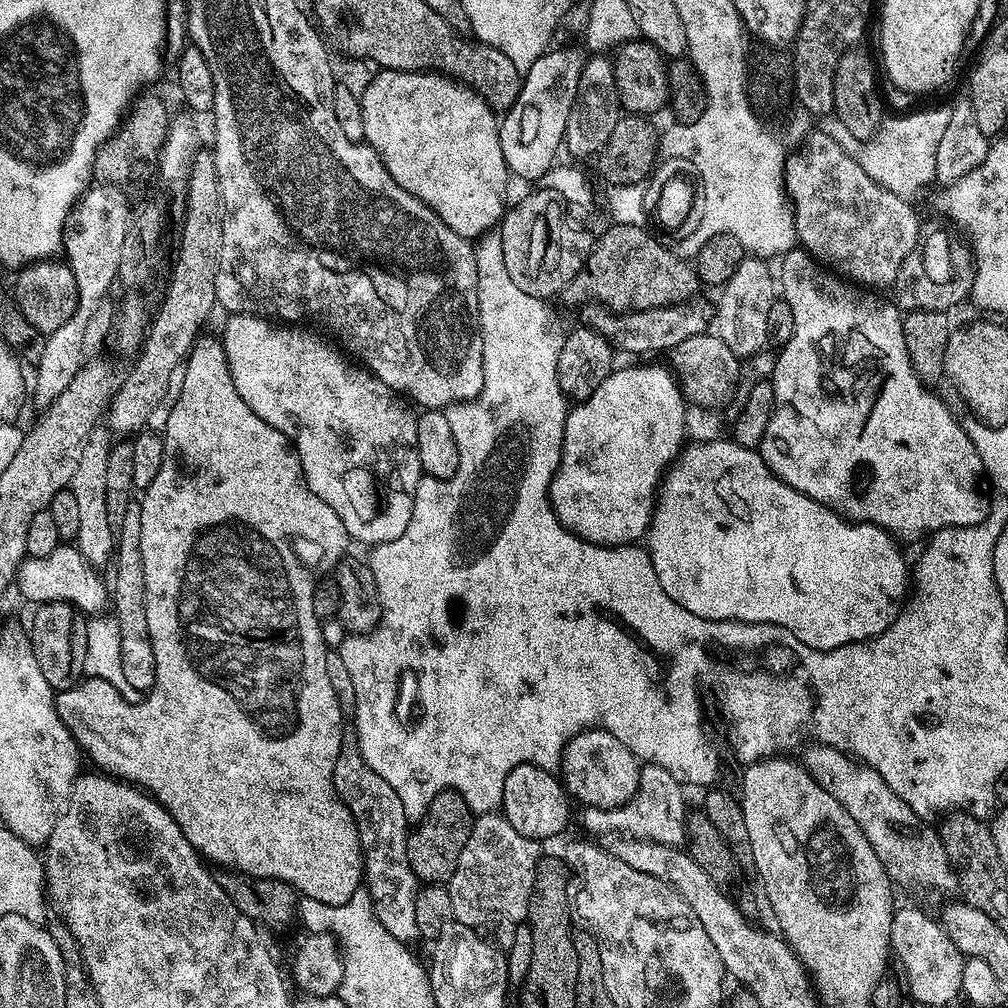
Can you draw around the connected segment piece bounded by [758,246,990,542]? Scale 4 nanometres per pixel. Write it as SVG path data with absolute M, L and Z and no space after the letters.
M799 246L779 257L778 264L778 284L782 289L782 298L790 306L790 310L794 310L794 334L790 342L779 349L776 369L772 371L774 410L770 414L766 434L758 449L769 470L782 482L794 486L794 490L822 502L828 508L833 508L844 519L857 524L876 524L892 533L900 542L920 539L923 541L943 528L969 528L981 524L988 517L990 507L990 492L986 487L984 463L978 450L974 450L974 442L970 442L967 427L956 421L955 414L932 393L933 389L925 384L914 370L910 354L906 350L904 316L901 309L891 299L883 300L880 297L883 295L845 282L839 275L825 270L819 260L808 255Z

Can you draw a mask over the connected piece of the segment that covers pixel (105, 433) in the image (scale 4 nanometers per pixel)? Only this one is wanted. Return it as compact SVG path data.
M107 427L93 428L86 446L82 448L82 459L78 462L78 470L74 470L70 485L79 511L78 534L74 547L80 551L82 558L86 558L86 562L90 562L97 570L103 569L103 564L113 559L116 546L114 530L110 526L110 514L106 514L106 462L110 447L108 436L110 437L110 432Z

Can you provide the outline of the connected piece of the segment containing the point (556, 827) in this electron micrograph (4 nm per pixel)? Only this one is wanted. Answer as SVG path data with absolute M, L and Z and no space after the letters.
M519 764L506 774L506 786L502 790L500 808L510 826L526 838L545 842L556 836L568 824L568 803L570 797L561 781L553 773L533 764Z

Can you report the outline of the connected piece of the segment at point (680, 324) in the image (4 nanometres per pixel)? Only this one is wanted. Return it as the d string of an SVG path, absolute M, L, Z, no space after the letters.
M692 300L682 304L671 304L670 307L655 307L651 310L632 312L613 312L595 302L583 305L581 323L607 338L608 343L617 351L630 354L646 354L676 348L687 338L703 335L710 326L708 310Z

